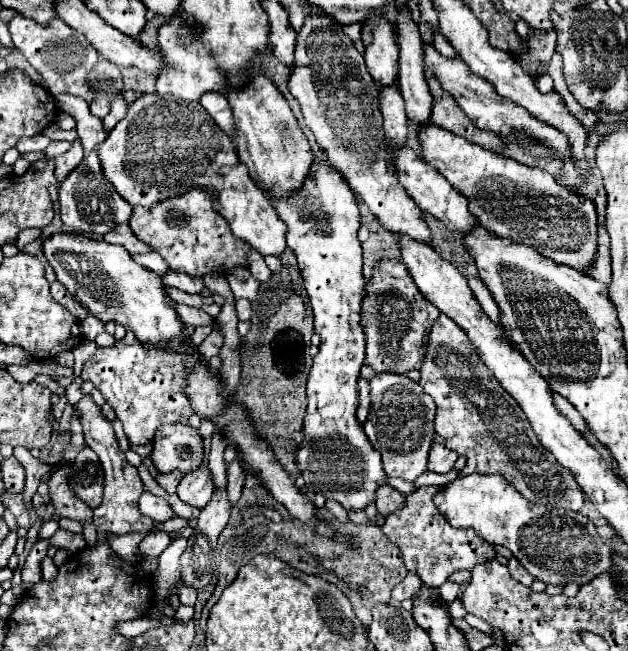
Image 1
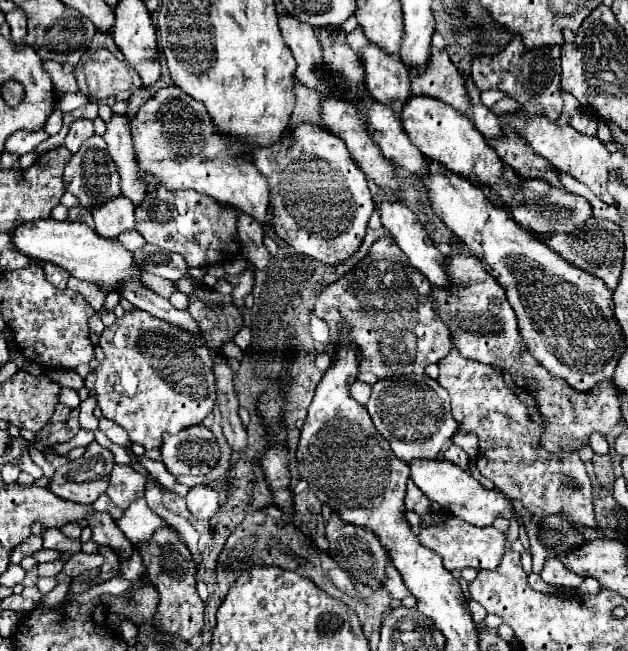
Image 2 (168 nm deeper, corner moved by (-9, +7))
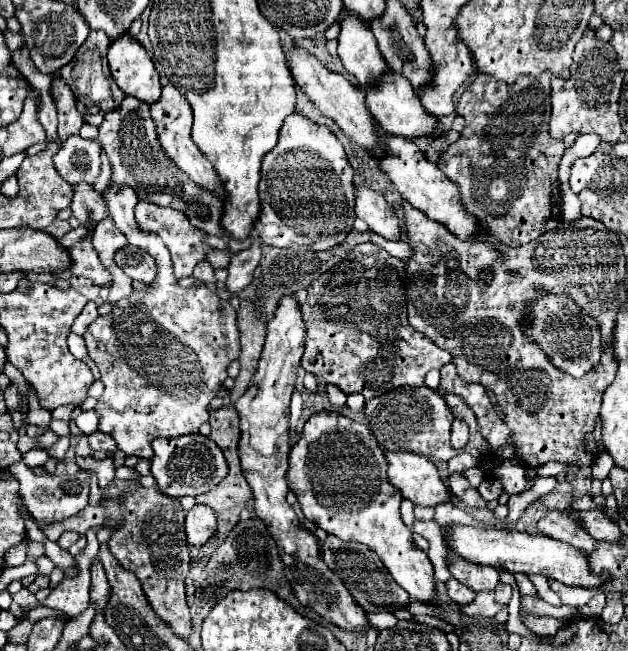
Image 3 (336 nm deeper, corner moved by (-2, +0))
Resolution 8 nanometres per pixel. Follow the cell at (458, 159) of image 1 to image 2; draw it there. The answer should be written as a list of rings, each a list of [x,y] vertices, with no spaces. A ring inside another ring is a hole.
[[[411,95],[401,113],[401,125],[411,143],[429,159],[445,165],[453,173],[461,173],[461,177],[467,177],[471,183],[479,185],[493,185],[509,205],[513,205],[513,219],[525,229],[537,229],[543,233],[553,233],[557,229],[569,229],[575,223],[583,223],[593,215],[591,205],[569,191],[561,189],[549,189],[543,181],[521,181],[521,177],[513,177],[511,169],[505,169],[501,161],[497,161],[497,153],[485,145],[483,135],[477,131],[473,121],[469,121],[465,115],[455,111],[453,107],[445,105],[443,101],[437,101],[427,95]]]

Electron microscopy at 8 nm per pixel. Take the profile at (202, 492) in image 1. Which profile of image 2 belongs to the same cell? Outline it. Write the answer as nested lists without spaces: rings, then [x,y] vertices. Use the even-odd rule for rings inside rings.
[[[195,485],[185,499],[187,499],[187,509],[199,521],[209,521],[221,507],[219,493],[205,485]]]

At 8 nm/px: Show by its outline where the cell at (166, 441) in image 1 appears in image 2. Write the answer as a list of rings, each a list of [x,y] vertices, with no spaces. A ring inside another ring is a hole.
[[[195,425],[183,429],[177,435],[165,433],[161,445],[163,465],[175,477],[179,475],[207,475],[221,457],[219,443],[215,435],[203,427]]]

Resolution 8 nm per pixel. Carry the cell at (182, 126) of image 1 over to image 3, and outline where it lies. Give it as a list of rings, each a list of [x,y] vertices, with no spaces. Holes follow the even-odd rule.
[[[172,84],[164,86],[160,100],[150,106],[150,116],[156,122],[158,140],[162,144],[162,150],[166,152],[166,156],[170,156],[170,160],[174,160],[174,164],[178,168],[182,168],[182,172],[186,172],[186,176],[190,176],[190,180],[194,180],[194,184],[214,192],[214,196],[218,196],[218,198],[224,198],[224,188],[222,188],[222,182],[218,180],[218,174],[214,172],[214,166],[206,160],[206,156],[202,156],[202,152],[190,138],[192,108],[190,108],[188,100]]]

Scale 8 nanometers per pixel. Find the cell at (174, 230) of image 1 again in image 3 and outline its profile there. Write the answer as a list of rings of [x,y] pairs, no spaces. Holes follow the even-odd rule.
[[[140,200],[138,206],[136,206],[136,222],[138,222],[140,230],[158,234],[162,238],[162,242],[168,246],[168,250],[172,254],[172,264],[174,264],[174,276],[178,280],[186,278],[186,276],[192,276],[194,266],[198,262],[202,262],[206,258],[206,254],[212,250],[204,242],[206,234],[202,230],[194,228],[190,224],[190,220],[186,220],[184,212],[178,212],[178,210],[172,210],[172,208],[164,208],[164,206],[158,206],[158,204],[150,204],[148,200]]]

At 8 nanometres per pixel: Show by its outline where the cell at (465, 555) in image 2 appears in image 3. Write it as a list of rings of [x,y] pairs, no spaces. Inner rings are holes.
[[[448,552],[446,564],[448,564],[450,574],[458,582],[470,586],[474,592],[494,588],[498,584],[498,580],[500,580],[498,578],[500,576],[498,568],[494,570],[494,568],[486,568],[482,564],[470,564],[468,560],[462,560],[462,556],[458,556],[456,552]]]

